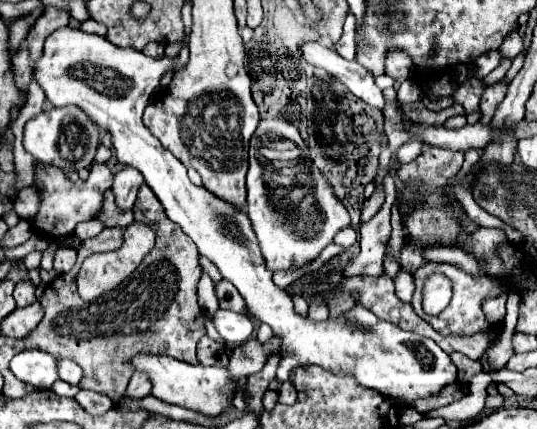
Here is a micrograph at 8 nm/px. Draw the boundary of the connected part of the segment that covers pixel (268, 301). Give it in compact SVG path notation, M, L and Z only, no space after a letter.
M62 27L44 41L42 57L34 63L34 79L46 93L50 105L78 105L96 125L112 133L118 161L144 175L146 185L162 203L168 219L180 225L194 241L200 255L208 257L220 269L222 277L238 289L248 305L248 313L256 321L270 325L272 333L282 339L282 361L276 373L278 383L284 383L290 377L292 367L320 365L336 375L352 375L362 387L376 389L390 399L412 403L436 395L446 383L454 381L458 377L456 365L432 339L378 319L360 303L344 315L336 319L328 317L326 321L310 321L294 311L292 297L272 281L272 271L268 271L264 263L246 211L224 203L206 187L192 185L186 167L166 151L142 123L144 107L160 85L162 75L168 69L176 71L184 67L184 63L188 63L186 51L174 59L152 59L136 49L116 47L100 35Z

